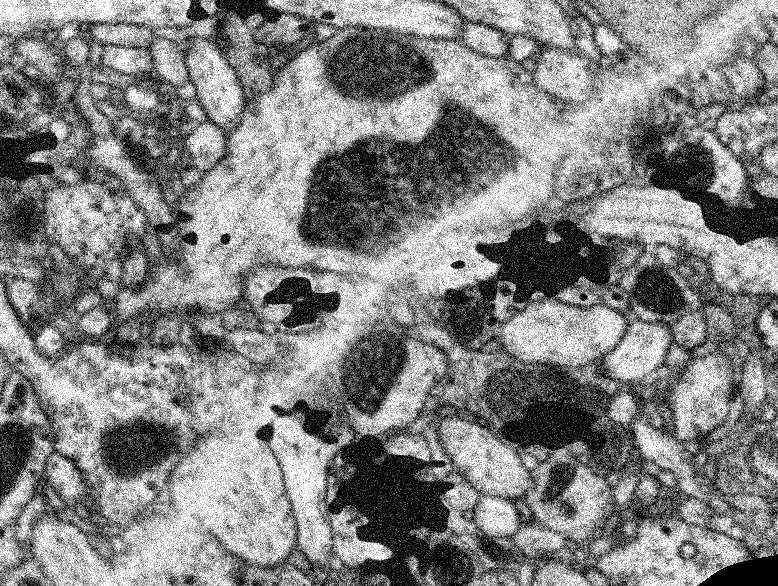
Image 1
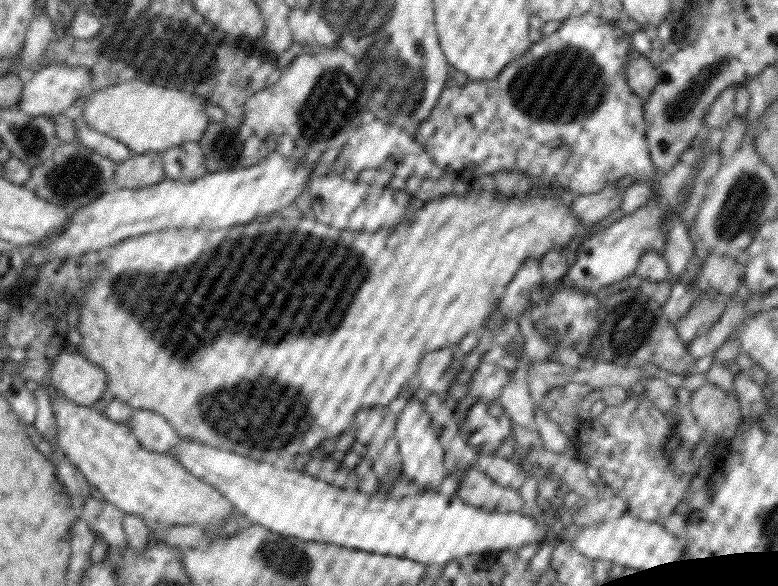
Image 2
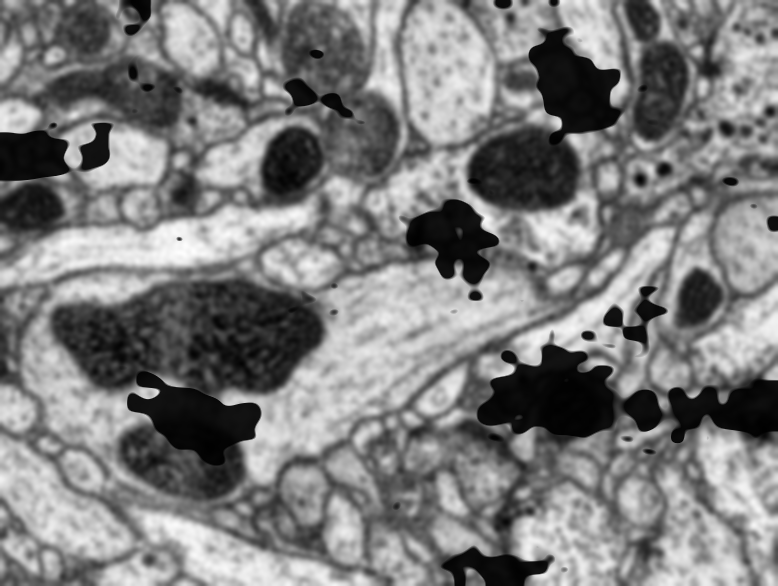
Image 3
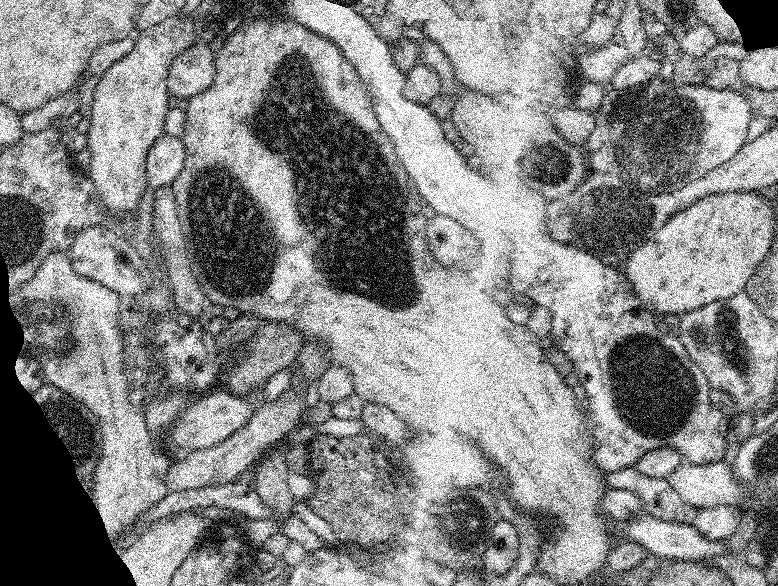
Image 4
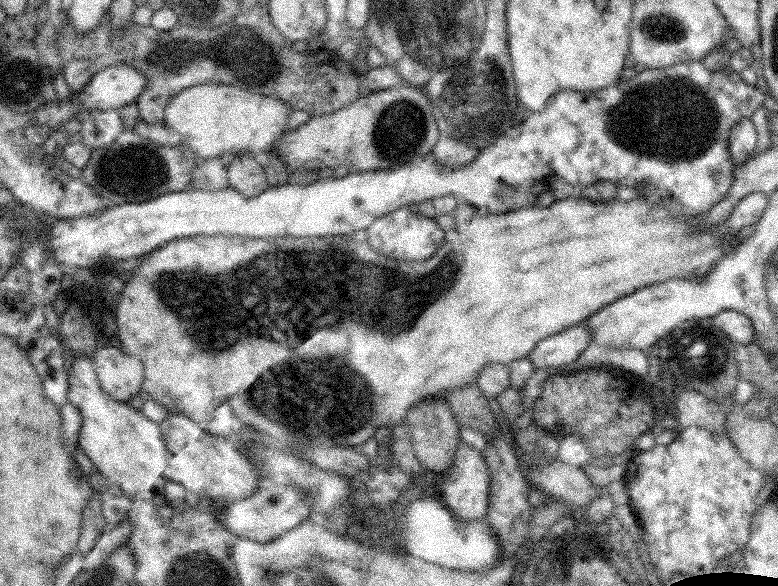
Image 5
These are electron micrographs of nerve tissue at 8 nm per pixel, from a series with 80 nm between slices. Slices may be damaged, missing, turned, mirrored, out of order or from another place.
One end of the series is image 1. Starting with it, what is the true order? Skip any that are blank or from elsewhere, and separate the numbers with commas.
1, 2, 3, 5, 4

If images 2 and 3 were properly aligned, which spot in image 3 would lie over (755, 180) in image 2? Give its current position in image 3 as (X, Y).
(706, 284)

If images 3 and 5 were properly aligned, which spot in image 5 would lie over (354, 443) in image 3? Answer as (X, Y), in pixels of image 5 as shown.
(481, 390)

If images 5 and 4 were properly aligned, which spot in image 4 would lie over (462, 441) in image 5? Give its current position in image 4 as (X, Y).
(263, 390)

